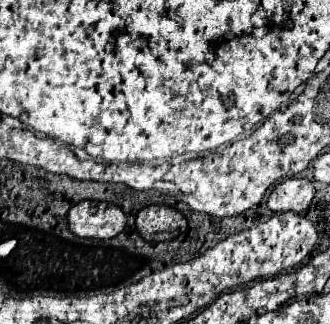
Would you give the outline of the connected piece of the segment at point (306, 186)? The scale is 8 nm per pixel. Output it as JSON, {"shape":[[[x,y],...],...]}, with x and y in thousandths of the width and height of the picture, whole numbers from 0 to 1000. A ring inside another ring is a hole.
{"shape":[[[861,552],[812,608],[824,651],[921,651],[952,614],[952,565],[933,552]]]}

